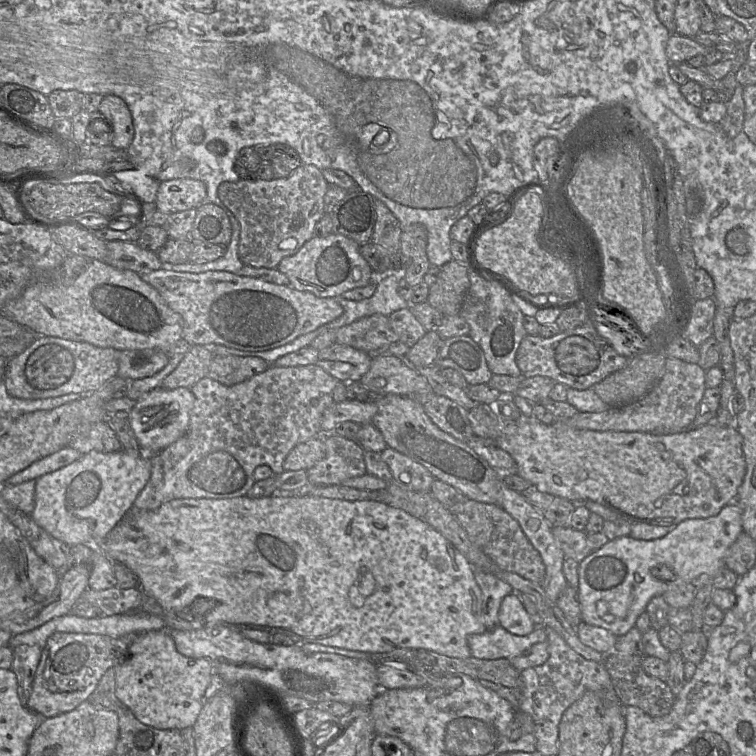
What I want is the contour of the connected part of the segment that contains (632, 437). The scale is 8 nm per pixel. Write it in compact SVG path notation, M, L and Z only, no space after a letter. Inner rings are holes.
M523 418L516 422L502 421L502 434L495 443L515 461L515 472L534 485L541 492L558 496L574 503L587 500L597 502L622 516L629 522L642 522L649 525L671 526L687 519L709 518L717 515L727 504L736 501L738 489L746 474L746 462L743 454L743 438L734 425L721 426L715 422L707 423L695 429L672 434L651 432L595 431L572 428L565 423L544 424L534 418Z

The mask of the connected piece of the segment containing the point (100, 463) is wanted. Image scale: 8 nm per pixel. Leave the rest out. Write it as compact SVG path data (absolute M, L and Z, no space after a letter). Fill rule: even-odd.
M91 451L73 463L36 479L34 522L68 546L99 545L125 517L151 476L148 455Z

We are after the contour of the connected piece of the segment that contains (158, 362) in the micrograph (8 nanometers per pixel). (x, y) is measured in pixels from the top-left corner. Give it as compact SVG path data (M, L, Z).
M157 349L117 351L118 374L126 380L151 377L169 362L169 355Z

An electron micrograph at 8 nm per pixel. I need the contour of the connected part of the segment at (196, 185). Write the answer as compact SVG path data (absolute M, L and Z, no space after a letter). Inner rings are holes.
M179 178L160 182L155 204L162 214L197 209L207 201L205 184L196 179Z

